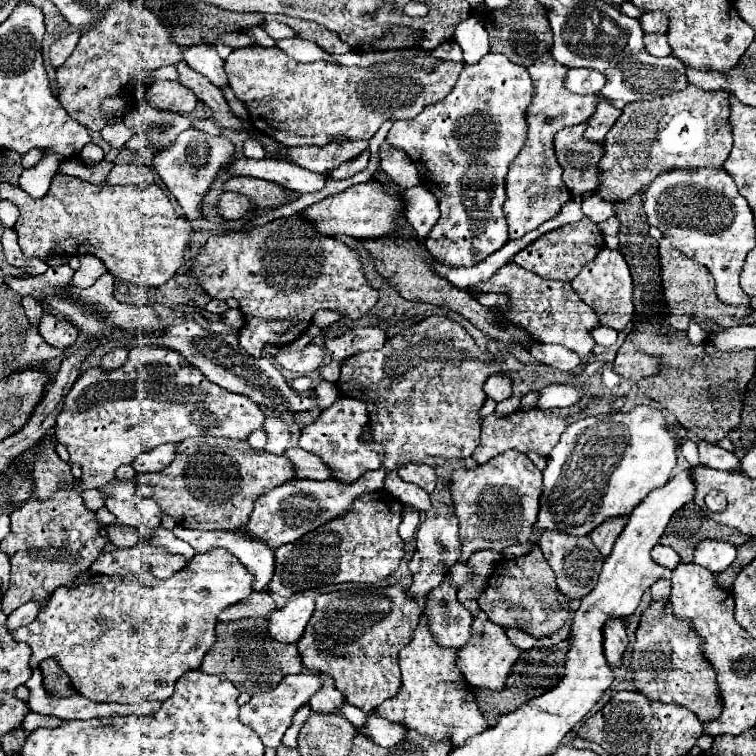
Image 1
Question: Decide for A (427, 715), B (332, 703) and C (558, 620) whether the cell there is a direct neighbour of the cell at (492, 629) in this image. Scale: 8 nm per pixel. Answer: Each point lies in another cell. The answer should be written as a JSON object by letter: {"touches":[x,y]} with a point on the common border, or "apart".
{"A":{"touches":[460,670]},"B":"apart","C":{"touches":[490,619]}}

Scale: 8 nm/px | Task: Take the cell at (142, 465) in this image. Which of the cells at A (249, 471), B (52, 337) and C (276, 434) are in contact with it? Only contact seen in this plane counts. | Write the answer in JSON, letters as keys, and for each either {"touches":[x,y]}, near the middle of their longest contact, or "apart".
{"A":{"touches":[161,469]},"B":"apart","C":"apart"}

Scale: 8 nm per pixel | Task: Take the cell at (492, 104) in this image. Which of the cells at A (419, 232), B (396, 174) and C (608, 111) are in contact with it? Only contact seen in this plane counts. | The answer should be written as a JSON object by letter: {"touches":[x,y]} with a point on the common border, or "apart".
{"A":{"touches":[437,202]},"B":{"touches":[406,155]},"C":"apart"}

